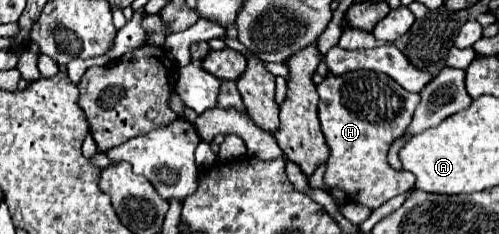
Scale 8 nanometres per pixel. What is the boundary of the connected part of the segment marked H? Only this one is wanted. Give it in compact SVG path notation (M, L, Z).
M353 70L343 76L327 76L319 86L319 120L325 140L331 148L331 156L325 168L325 182L341 188L349 200L379 208L397 194L407 192L415 180L411 172L397 172L387 162L389 146L395 138L403 136L413 112L417 108L419 94L411 94L401 88L383 72Z

